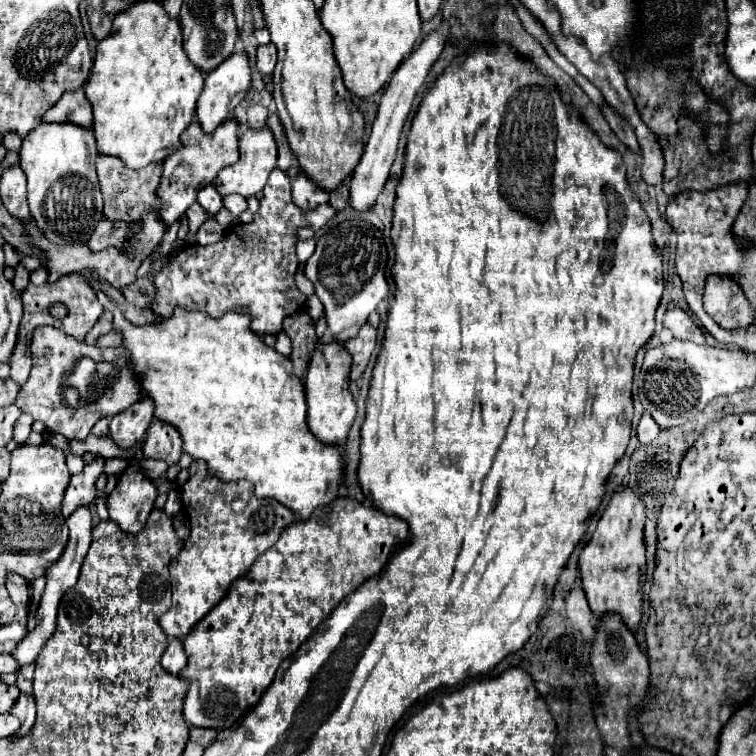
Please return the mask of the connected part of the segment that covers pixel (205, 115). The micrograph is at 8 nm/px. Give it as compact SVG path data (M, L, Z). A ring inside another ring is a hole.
M244 50L234 52L216 70L212 70L206 76L206 84L204 84L202 96L198 98L198 108L196 108L196 116L198 116L198 122L200 122L202 130L204 132L214 132L218 128L218 124L228 120L232 116L234 108L244 100L246 92L250 90L250 84L252 84L250 62L248 62L248 54Z

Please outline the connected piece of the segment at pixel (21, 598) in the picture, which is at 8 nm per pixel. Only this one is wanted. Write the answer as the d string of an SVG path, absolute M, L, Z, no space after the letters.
M8 572L6 588L8 588L14 604L18 606L18 610L26 610L26 614L28 614L28 602L30 602L28 586L30 586L30 582L24 576L20 576L16 572Z

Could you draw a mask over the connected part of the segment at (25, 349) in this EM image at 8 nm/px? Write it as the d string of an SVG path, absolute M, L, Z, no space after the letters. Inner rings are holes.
M68 274L68 276L62 276L60 280L52 282L52 284L42 284L42 286L34 286L34 284L28 284L26 290L22 292L22 302L24 302L24 318L22 318L22 326L20 326L20 334L18 334L18 344L14 348L14 354L10 358L10 378L14 382L18 382L20 386L28 380L30 376L30 366L32 366L32 360L30 360L30 342L32 342L32 334L38 326L44 326L44 324L50 324L54 328L60 328L64 330L68 336L74 336L76 340L84 342L84 336L86 332L96 324L96 320L100 318L102 314L102 306L100 302L96 300L94 296L94 290L88 286L88 282L78 276L78 274ZM54 304L64 304L68 306L68 314L64 318L54 318L50 314L50 306Z

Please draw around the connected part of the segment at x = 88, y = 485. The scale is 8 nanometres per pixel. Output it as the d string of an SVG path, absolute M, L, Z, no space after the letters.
M100 454L94 456L92 462L86 462L84 470L80 474L72 474L70 484L64 492L64 500L62 500L62 514L64 518L68 518L74 508L78 506L88 506L90 502L94 502L96 498L96 478L102 474L104 470L104 458Z

